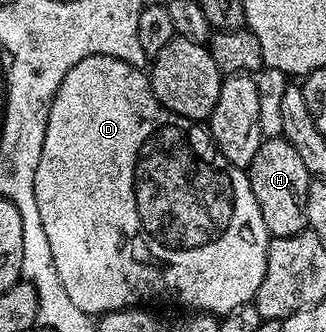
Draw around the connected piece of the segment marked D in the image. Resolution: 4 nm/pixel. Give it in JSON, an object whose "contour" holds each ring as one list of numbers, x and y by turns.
{"contour":[[95,54,95,55,92,55,92,56,91,56,91,57,90,57,90,58,80,58,80,60,78,60,78,62,76,62,76,63,75,63,75,67,74,67,74,68,71,68,71,69,70,69,70,70,68,70,68,72,66,72,66,73,65,73,65,74,64,74,64,75,63,75,63,81,62,81,62,82,61,82,61,84,60,84,60,86,59,86,59,89,58,89,58,91,57,91,57,92,56,92,56,94,55,94,55,96,54,96,54,97,52,97,52,99,51,99,51,109,50,109,50,110,49,110,49,112,48,112,48,114,47,114,47,116,48,116,48,119,49,119,49,123,47,123,47,125,46,125,46,126,45,126,45,140,44,140,44,142,43,142,43,156,42,156,42,158,41,158,41,159,39,159,39,161,38,161,38,162,37,162,37,170,36,170,36,171,35,171,35,193,36,193,36,194,37,194,37,210,38,210,38,211,39,211,39,212,40,212,40,214,41,214,41,218,42,218,42,219,43,219,43,221,44,221,44,222,45,222,45,234,49,234,49,235,50,235,50,236,51,236,51,249,52,249,52,250,53,250,53,262,54,262,54,263,55,263,55,264,56,264,56,265,57,265,57,266,58,266,58,268,59,268,59,277,60,277,60,278,61,278,61,282,62,282,62,283,63,283,63,285,64,285,64,286,65,286,65,290,69,290,69,298,73,298,73,299,74,299,74,300,75,300,75,301,76,301,76,302,77,302,77,306,81,306,81,307,82,307,82,308,83,308,83,310,84,310,84,311,86,311,86,312,87,312,87,313,88,313,88,314,102,314,102,313,104,313,104,312,113,312,113,311,116,311,116,310,118,310,118,309,121,309,121,308,125,308,125,307,128,307,128,306,135,306,135,305,138,305,138,304,139,304,139,303,140,303,140,302,147,302,147,301,143,301,143,300,155,300,155,299,157,299,157,298,158,298,158,296,160,296,160,298,161,298,161,299,163,299,163,300,176,300,176,302,177,302,177,303,179,303,179,304,184,304,184,306,185,306,185,307,187,307,187,308,184,308,184,309,187,309,187,310,202,310,202,311,204,311,204,312,206,312,206,313,208,313,208,314,222,314,222,313,225,313,225,312,228,312,228,311,229,311,229,310,233,310,233,306,241,306,241,305,242,305,242,304,249,304,249,303,252,303,252,301,254,301,254,299,255,299,255,295,256,295,256,294,257,294,257,290,258,290,258,289,259,289,259,283,260,283,260,282,261,282,261,278,265,278,265,266,266,266,266,265,267,265,267,245,268,245,268,243,269,243,269,233,268,233,268,231,267,231,267,223,266,223,266,222,265,222,265,218,264,218,264,217,263,217,263,216,260,216,260,212,261,212,261,206,260,206,260,205,259,205,259,200,258,200,258,198,256,198,256,196,255,196,255,195,254,195,254,192,253,192,253,186,252,186,252,185,251,185,251,178,250,178,250,175,247,175,247,174,245,174,245,175,244,175,244,173,243,173,243,176,242,176,242,174,241,174,241,173,239,173,239,172,242,172,242,171,239,171,239,170,237,170,237,168,236,168,236,166,237,166,237,165,235,165,235,164,234,164,234,163,233,163,233,162,229,162,229,158,225,158,225,154,224,154,224,153,223,153,223,152,222,152,222,151,221,151,221,150,220,150,220,149,219,149,219,148,218,148,218,147,217,147,217,146,216,146,216,144,215,144,215,141,214,141,214,140,212,140,212,138,211,138,211,134,210,134,210,131,207,131,207,130,205,130,205,128,204,128,204,125,203,125,203,124,202,124,202,123,200,123,200,121,198,121,198,120,191,120,191,119,190,119,190,118,189,118,189,117,188,117,188,116,182,116,182,115,181,115,181,114,179,114,179,113,177,113,177,112,174,112,174,110,173,110,173,109,172,109,172,108,167,108,167,107,166,107,166,105,164,105,164,104,163,104,163,103,162,103,162,102,161,102,161,101,160,101,160,100,158,100,158,99,156,99,156,96,155,96,155,92,154,92,154,91,153,91,153,89,151,89,151,86,150,86,150,83,149,83,149,80,148,80,148,77,147,77,147,76,146,76,146,75,144,75,144,74,145,74,145,72,144,72,144,69,143,69,143,68,142,68,142,67,139,67,139,66,137,66,137,67,135,67,135,66,133,66,133,65,132,65,132,64,130,64,130,63,129,63,129,62,125,62,125,61,124,61,124,60,122,60,122,58,121,58,121,57,120,57,120,56,114,56,114,57,112,57,112,58,108,58,108,57,105,57,105,56,102,56,102,55,100,55,100,54]]}

